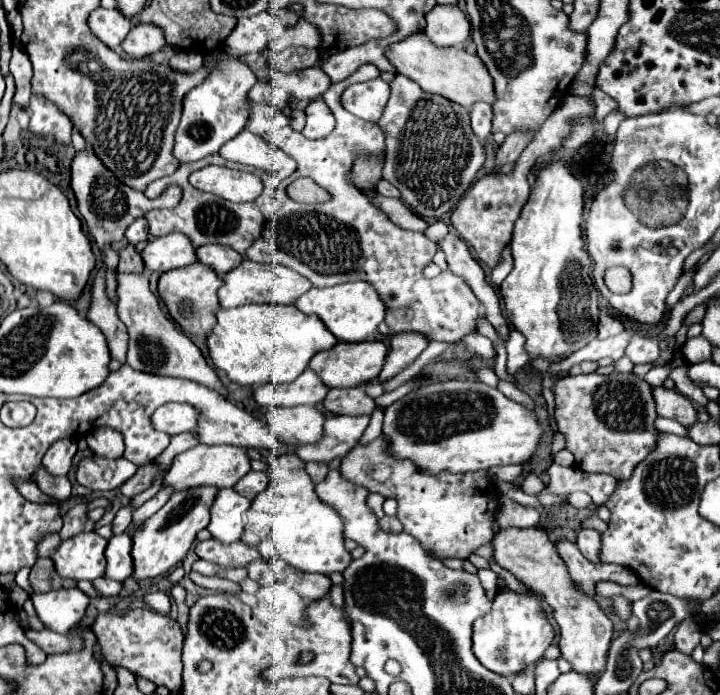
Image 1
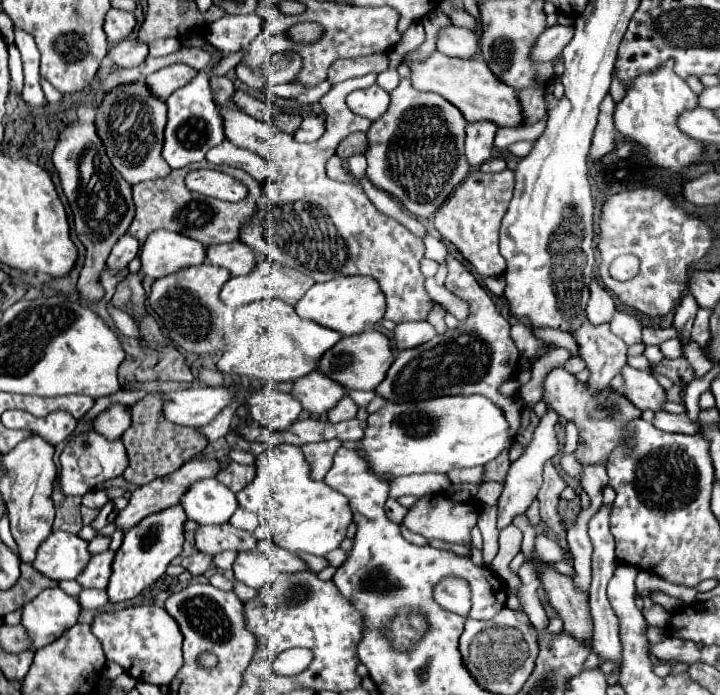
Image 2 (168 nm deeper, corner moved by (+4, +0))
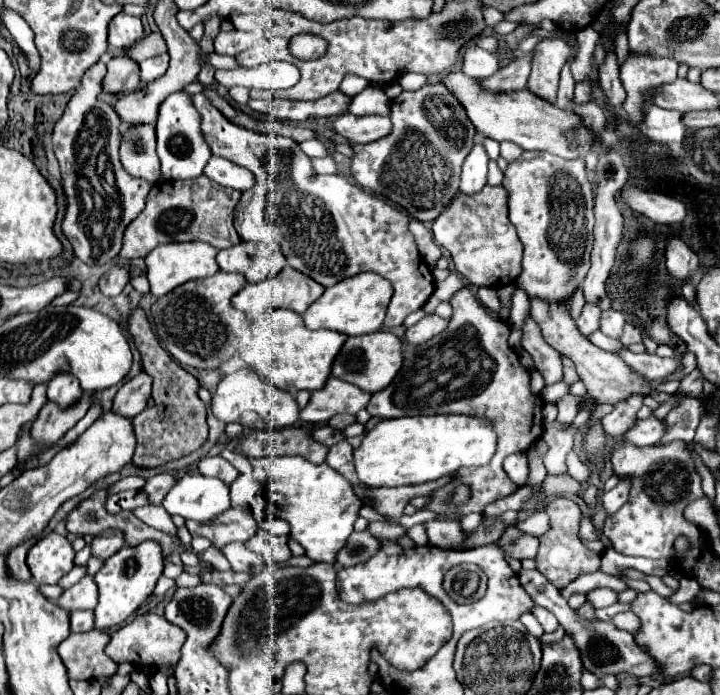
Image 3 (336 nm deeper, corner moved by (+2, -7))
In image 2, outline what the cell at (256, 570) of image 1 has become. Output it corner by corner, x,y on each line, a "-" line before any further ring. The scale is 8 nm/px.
224,552
224,554
216,554
214,556
214,564
218,566
218,568
222,568
222,570
230,570
232,566
234,566
234,562
236,562
236,552

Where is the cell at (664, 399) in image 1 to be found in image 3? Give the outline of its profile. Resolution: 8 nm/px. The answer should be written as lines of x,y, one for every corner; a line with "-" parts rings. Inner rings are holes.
530,297
530,317
540,325
544,339
562,355
574,361
574,365
579,373
580,380
584,383
587,393
594,397
598,403
614,403
626,397
626,393
646,393
650,395
648,379
636,377
630,373
630,369
620,367
622,359
614,353
608,353
596,345
592,345
576,327
572,315
570,315
570,303
550,303
538,297
-
606,381
610,381
610,389
606,387

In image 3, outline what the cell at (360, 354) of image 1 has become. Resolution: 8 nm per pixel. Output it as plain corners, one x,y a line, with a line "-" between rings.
376,331
376,333
362,335
362,337
348,337
348,341
344,343
344,347
340,349
334,361
332,375
342,381
350,381
352,385
358,385
360,389
366,389
368,393
376,393
388,387
388,383
400,371
402,361
404,357
402,357
400,339
390,331

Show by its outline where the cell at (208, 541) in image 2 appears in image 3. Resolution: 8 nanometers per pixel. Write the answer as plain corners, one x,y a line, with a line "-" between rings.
230,507
226,513
220,513
210,523
186,521
186,527
192,535
202,535
210,539
212,545
218,549
220,545
228,545
232,541
250,539
258,529
252,513
244,507

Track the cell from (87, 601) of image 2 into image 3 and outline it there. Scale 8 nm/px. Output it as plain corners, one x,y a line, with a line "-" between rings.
86,611
72,613
70,615
70,629
72,629
72,633
86,633
86,631
94,629
94,615
92,615
92,611
90,613
86,613

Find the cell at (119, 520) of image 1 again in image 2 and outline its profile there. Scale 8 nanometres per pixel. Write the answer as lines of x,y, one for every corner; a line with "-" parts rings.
96,536
94,540
90,540
90,554
100,554
104,550
108,550
110,546
110,538
108,536

